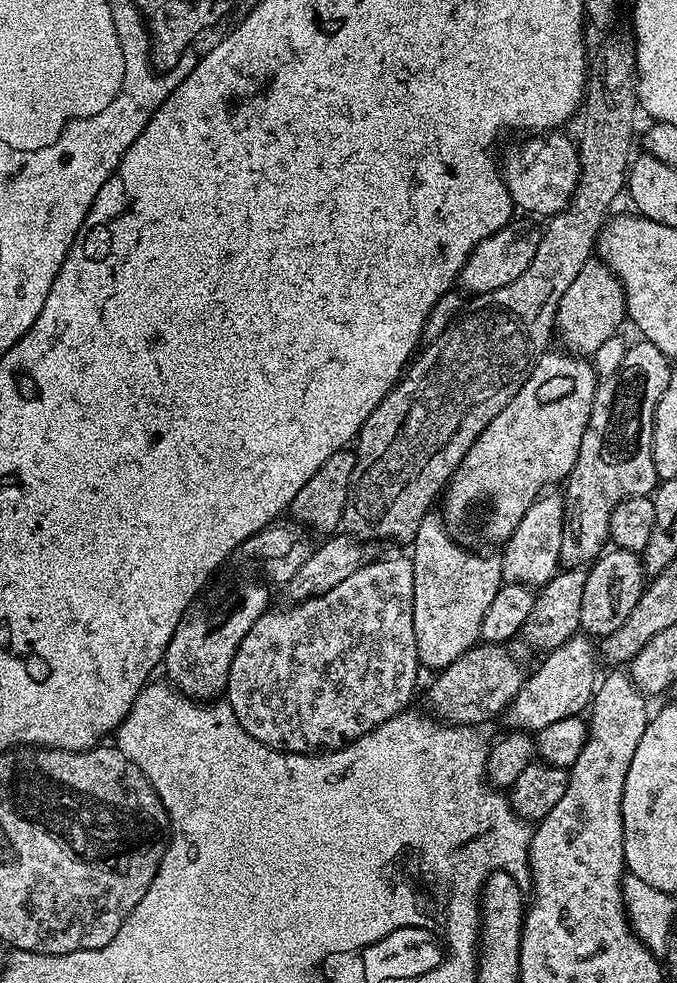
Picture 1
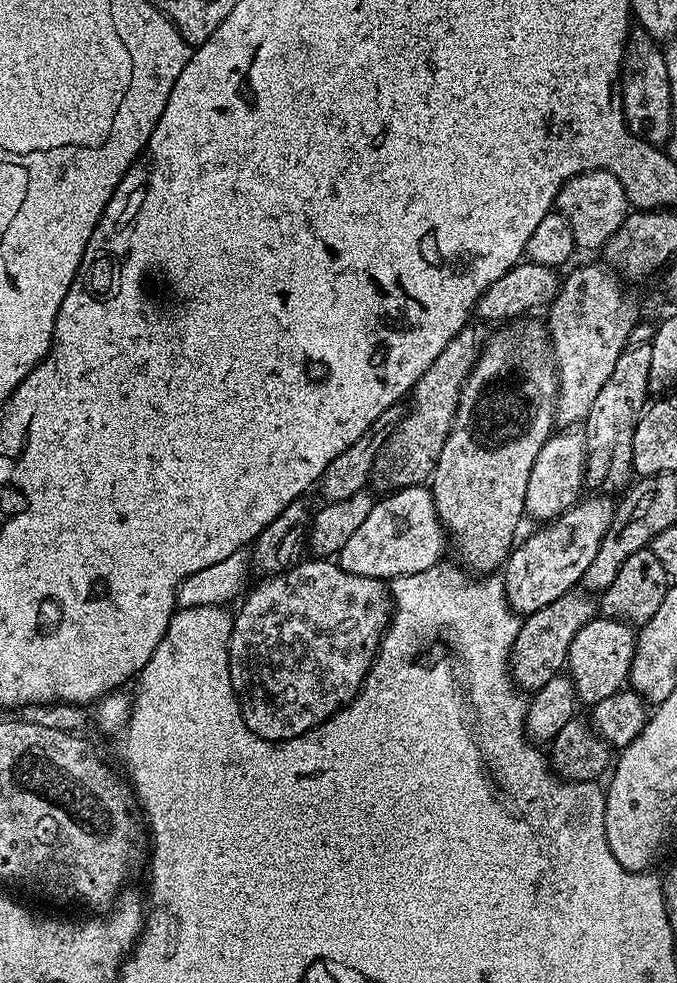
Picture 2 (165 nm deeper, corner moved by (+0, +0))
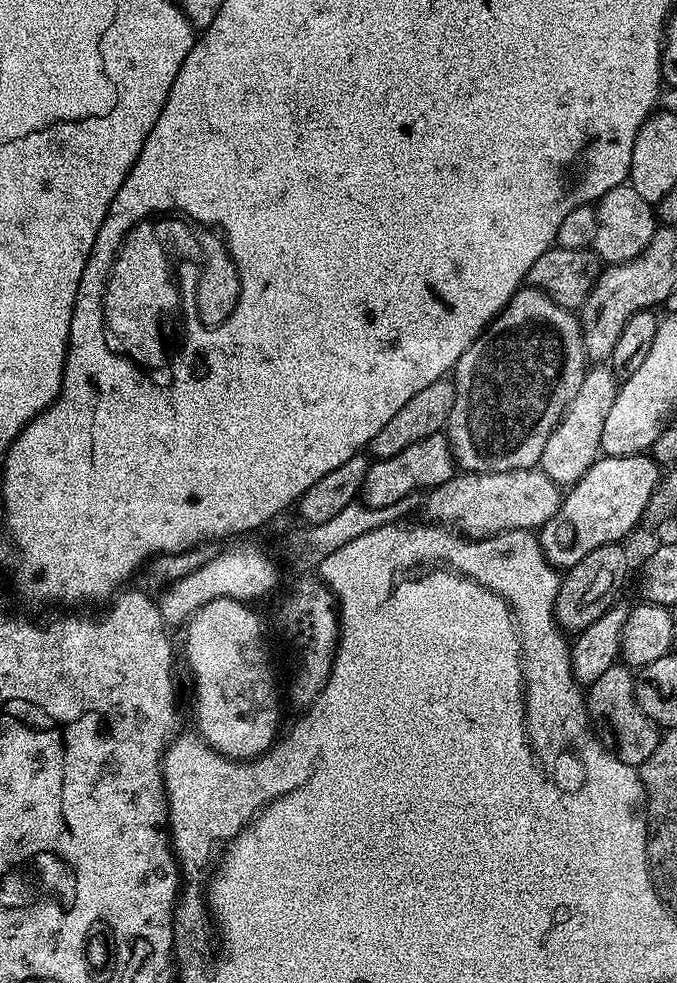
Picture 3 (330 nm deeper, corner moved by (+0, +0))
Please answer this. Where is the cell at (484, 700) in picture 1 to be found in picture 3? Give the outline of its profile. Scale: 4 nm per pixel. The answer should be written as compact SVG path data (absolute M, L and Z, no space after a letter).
M623 543L598 546L598 550L590 550L590 554L582 558L582 562L578 562L563 573L556 599L556 622L565 633L575 634L586 630L590 622L598 622L598 618L602 618L602 614L606 614L606 610L612 607L617 599L616 583L628 576L628 552L624 547Z

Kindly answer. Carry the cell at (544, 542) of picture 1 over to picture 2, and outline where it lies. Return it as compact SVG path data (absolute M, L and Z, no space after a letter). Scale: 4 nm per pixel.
M560 430L549 436L542 450L538 450L538 458L534 458L534 467L530 469L530 482L526 482L525 513L540 520L536 522L552 522L567 508L574 507L581 499L580 491L586 488L587 462L583 431Z

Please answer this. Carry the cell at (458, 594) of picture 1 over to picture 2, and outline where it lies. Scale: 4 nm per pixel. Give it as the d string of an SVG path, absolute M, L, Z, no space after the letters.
M532 319L501 329L483 345L462 386L446 446L430 477L436 513L465 569L496 570L507 560L520 519L526 516L526 482L534 458L554 432L558 364L552 358L547 323Z

